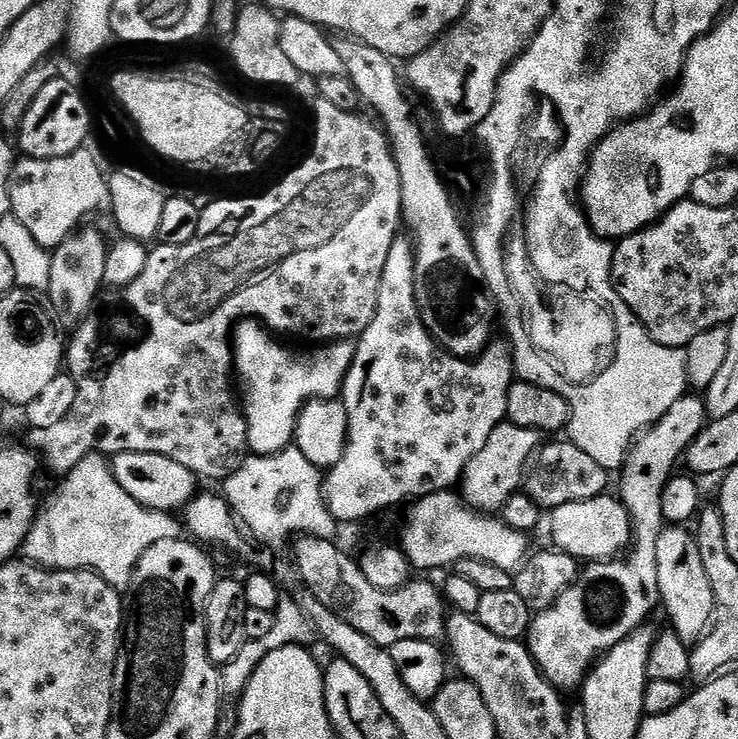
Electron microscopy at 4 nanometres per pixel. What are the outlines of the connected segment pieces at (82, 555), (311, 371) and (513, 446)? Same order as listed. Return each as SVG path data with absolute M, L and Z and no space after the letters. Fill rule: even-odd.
M103 455L82 458L74 470L67 473L60 493L39 509L36 521L24 540L22 556L27 563L57 572L86 569L96 572L118 590L131 585L142 554L154 542L175 540L181 535L182 524L175 515L144 508L118 482L111 463Z
M253 319L239 321L232 333L234 372L238 377L239 391L242 393L242 407L248 427L248 446L258 456L272 456L293 443L296 418L304 409L304 405L312 400L330 400L341 395L344 379L356 353L356 344L352 340L324 342L313 347L316 348L313 352L291 352L286 345L279 342L284 343L269 332L260 321Z
M507 422L499 424L494 434L486 438L486 446L482 446L482 450L478 450L478 454L474 454L474 458L470 458L464 467L464 503L485 514L499 513L504 503L521 491L526 480L526 469L541 444L541 433Z

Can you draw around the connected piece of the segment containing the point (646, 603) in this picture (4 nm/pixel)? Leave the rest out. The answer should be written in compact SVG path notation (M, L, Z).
M686 394L662 414L657 424L640 433L633 445L628 450L622 469L624 481L620 484L619 499L628 509L628 517L632 520L632 535L634 537L627 549L625 558L592 562L581 571L574 583L569 586L560 597L544 612L535 613L534 619L528 629L526 643L540 667L540 673L548 679L558 690L564 688L579 689L587 675L592 671L597 660L605 652L622 642L632 632L645 627L648 615L657 611L660 604L660 591L658 590L658 570L656 569L656 543L658 534L665 528L666 521L662 514L662 490L666 490L666 482L674 475L672 468L681 463L682 457L687 452L690 442L709 423L708 411L704 408L704 401L699 395Z

